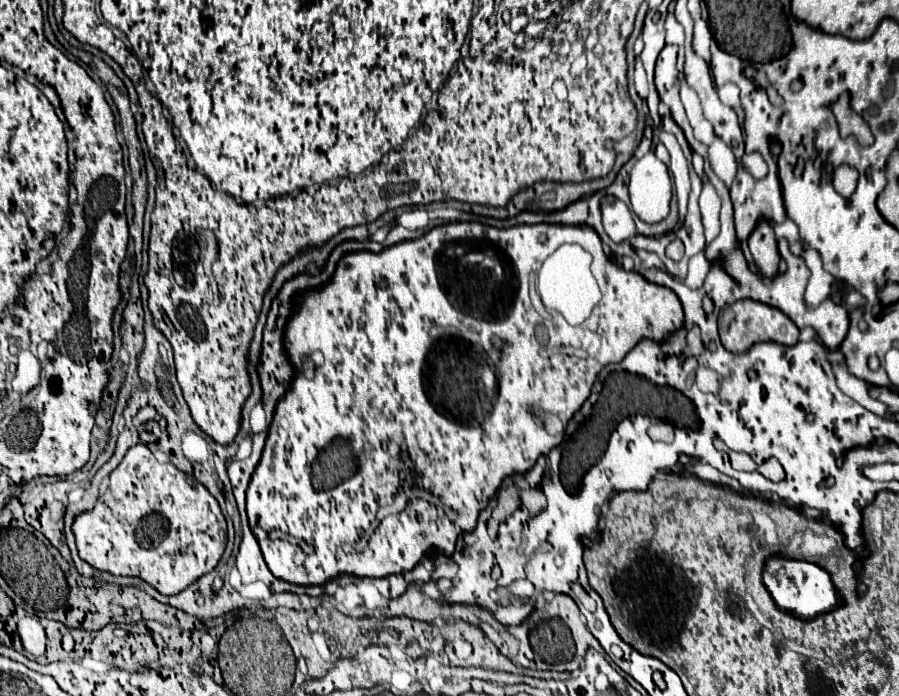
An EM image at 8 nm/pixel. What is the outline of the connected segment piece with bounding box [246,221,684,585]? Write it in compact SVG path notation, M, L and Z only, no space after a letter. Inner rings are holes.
M476 221L446 223L434 227L420 239L396 243L380 253L348 253L340 259L326 287L306 291L298 299L298 309L290 317L284 333L284 345L292 363L298 367L298 375L290 391L278 401L260 465L246 491L250 527L288 523L288 531L292 531L290 523L294 523L294 531L300 531L296 535L288 533L284 541L270 541L272 549L262 553L263 557L268 555L264 557L265 562L274 563L270 567L276 577L296 585L322 585L340 573L356 577L402 573L412 569L432 549L452 555L456 537L476 527L480 511L486 509L488 501L496 495L502 479L512 473L526 473L540 455L548 455L552 447L562 443L562 435L548 433L532 417L528 403L538 403L566 425L588 399L592 383L602 367L624 359L644 337L662 343L672 331L682 327L684 311L676 293L668 287L648 283L640 273L624 271L608 259L594 229L586 225L516 225L520 233L540 231L540 263L564 243L578 243L594 257L592 273L600 285L602 301L588 317L588 323L568 325L557 311L546 309L538 293L532 290L530 274L541 268L540 263L536 263L538 239L534 233L526 239L518 235L510 237L504 231L498 239L500 243L488 243L486 227L488 225ZM540 323L548 329L548 347L536 339L536 327ZM552 341L560 343L552 347ZM316 351L322 353L324 363L314 369L314 377L306 377L300 369L302 359ZM546 351L558 351L558 357L546 357ZM338 437L352 443L352 453L360 463L360 471L344 483L336 485L336 481L332 481L332 485L326 485L318 481L316 455L322 455L320 451ZM401 454L407 456L403 463L400 463ZM415 467L420 471L418 483L432 491L442 503L448 503L458 517L450 521L446 515L436 515L430 523L432 509L440 511L440 507L422 499L410 499L396 523L392 523L392 519L382 519L368 545L356 551L354 543L370 527L378 507L392 503L394 493L408 477L402 473Z

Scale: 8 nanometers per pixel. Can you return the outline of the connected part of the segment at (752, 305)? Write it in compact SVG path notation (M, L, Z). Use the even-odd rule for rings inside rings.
M740 299L726 305L718 315L718 330L722 345L732 353L742 353L758 341L774 341L786 347L798 343L798 327L780 309L754 299Z

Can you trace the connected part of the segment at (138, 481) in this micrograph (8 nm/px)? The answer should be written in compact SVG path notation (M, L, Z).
M134 445L126 451L124 459L120 461L120 465L110 473L110 487L108 491L98 497L96 505L90 509L90 511L82 511L80 515L74 517L74 523L72 523L72 533L74 533L74 539L76 539L76 547L78 547L78 555L82 561L90 563L92 567L100 569L100 571L108 571L112 575L130 575L130 577L140 577L144 579L146 583L150 583L152 587L156 587L162 595L176 595L180 591L184 591L190 583L194 583L200 575L212 571L222 553L224 553L224 547L226 547L226 521L224 521L224 515L218 507L218 501L204 489L204 486L197 487L198 481L180 470L178 470L172 463L160 463L146 445Z

